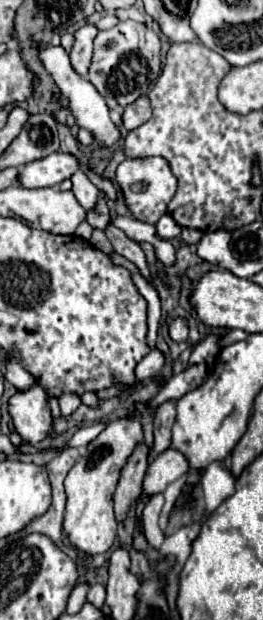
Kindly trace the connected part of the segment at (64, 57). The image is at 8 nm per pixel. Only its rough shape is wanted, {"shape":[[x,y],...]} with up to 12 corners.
{"shape":[[62,46],[38,50],[40,64],[68,96],[80,128],[112,146],[120,132],[108,106],[74,72]]}

